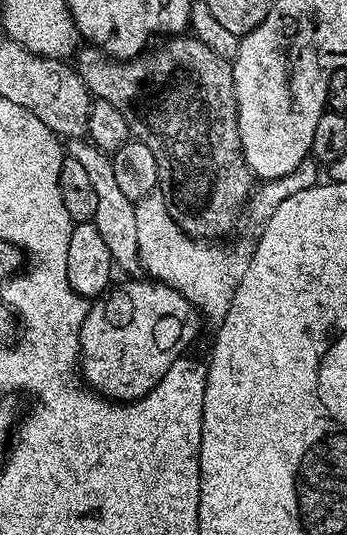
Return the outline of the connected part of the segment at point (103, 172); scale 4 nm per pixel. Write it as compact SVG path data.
M72 138L67 141L66 152L71 159L82 162L82 167L90 177L90 186L98 194L98 214L95 218L98 234L106 241L110 249L113 265L124 272L137 271L140 268L140 255L138 254L138 218L136 217L135 203L122 194L118 181L114 178L114 166L109 153L101 152L95 144L84 138Z

